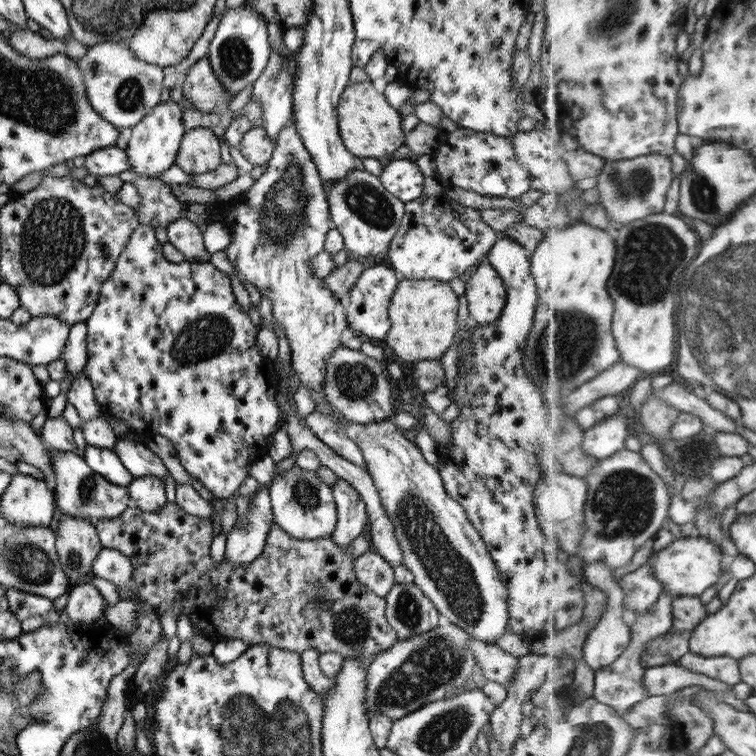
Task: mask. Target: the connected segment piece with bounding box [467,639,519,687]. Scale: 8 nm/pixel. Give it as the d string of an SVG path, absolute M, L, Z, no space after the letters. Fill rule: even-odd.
M470 639L468 648L475 656L476 666L482 669L485 680L509 686L519 670L519 658L500 649L497 644Z

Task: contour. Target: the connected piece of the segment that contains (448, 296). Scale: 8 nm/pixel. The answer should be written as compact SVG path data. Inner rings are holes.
M402 279L390 299L388 316L391 322L386 344L403 361L417 363L440 360L452 347L458 331L458 299L449 282L436 279Z

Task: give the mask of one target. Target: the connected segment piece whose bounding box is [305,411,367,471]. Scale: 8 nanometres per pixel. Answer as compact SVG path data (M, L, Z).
M314 411L305 417L305 423L325 445L335 450L352 465L367 471L362 449L346 436L345 429L336 418Z

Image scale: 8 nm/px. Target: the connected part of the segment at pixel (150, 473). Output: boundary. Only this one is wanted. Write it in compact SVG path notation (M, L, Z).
M120 437L113 451L118 455L121 464L134 477L155 477L166 481L168 470L162 459L135 437Z

